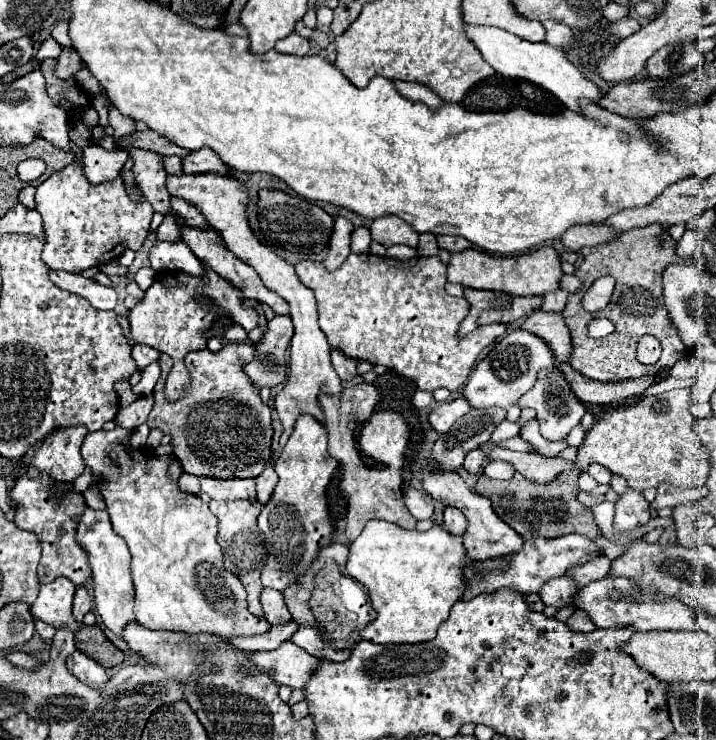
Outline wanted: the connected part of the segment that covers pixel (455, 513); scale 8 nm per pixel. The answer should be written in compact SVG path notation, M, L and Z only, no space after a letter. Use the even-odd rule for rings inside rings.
M446 507L444 509L444 525L446 525L446 531L452 533L452 537L462 537L464 529L468 527L468 521L460 509Z

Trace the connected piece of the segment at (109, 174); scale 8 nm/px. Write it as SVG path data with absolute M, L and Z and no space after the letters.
M98 145L84 147L84 175L94 185L112 181L114 177L118 177L126 161L128 161L128 153L122 149L106 151L104 147L98 147Z

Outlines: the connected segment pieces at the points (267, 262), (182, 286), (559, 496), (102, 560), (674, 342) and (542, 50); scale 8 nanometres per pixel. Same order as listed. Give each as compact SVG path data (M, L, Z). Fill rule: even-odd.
M204 173L204 175L182 175L182 177L168 177L166 183L168 191L172 193L172 197L180 197L184 201L188 201L190 205L194 205L196 209L200 209L200 213L206 217L206 221L210 223L210 227L214 227L226 247L242 261L248 261L248 265L252 265L256 269L256 273L260 275L262 283L278 293L282 299L288 301L290 305L290 317L294 323L294 337L290 343L290 375L288 375L288 383L286 387L276 395L274 399L274 407L278 411L278 417L284 425L284 431L280 437L280 446L273 452L270 465L274 465L278 460L287 440L292 433L294 421L298 415L312 415L318 421L324 419L322 409L316 401L320 389L328 391L328 393L338 393L342 391L342 379L338 377L338 373L332 367L330 361L330 347L328 341L324 337L324 331L320 329L318 321L316 321L316 299L312 289L308 289L306 285L302 285L298 281L298 275L294 271L294 267L290 263L286 263L280 255L272 253L268 247L264 247L250 231L248 227L248 219L246 219L246 203L248 203L248 193L246 189L234 181L232 177L220 177L214 173Z
M206 267L206 277L192 277L186 273L160 273L154 285L146 291L144 299L136 303L128 311L130 321L130 335L134 343L154 347L160 353L166 353L174 359L184 359L190 351L200 351L207 347L206 331L216 321L216 311L208 311L206 307L196 305L192 299L196 295L206 295L214 299L222 309L230 311L232 319L242 325L248 333L258 325L258 311L256 309L242 309L242 293L232 289L228 281L224 281L218 273Z
M566 471L554 483L538 485L516 473L510 481L478 481L476 493L492 501L496 515L516 529L524 539L532 537L560 537L568 533L578 533L588 539L598 535L598 525L588 507L580 505L574 497L574 487L578 485L578 471Z
M84 505L84 513L78 517L76 541L86 551L88 563L92 569L92 583L94 583L94 601L96 611L102 617L104 625L112 629L116 635L122 635L122 629L134 617L134 585L130 579L130 551L126 541L112 531L112 523L108 511L96 511Z
M648 225L642 229L632 229L616 237L614 241L600 243L582 249L582 265L576 269L576 277L582 279L582 289L588 289L598 277L612 275L616 279L616 289L612 301L604 311L588 313L580 307L580 291L570 293L566 307L562 311L566 325L572 333L572 353L568 363L584 377L600 383L618 383L626 379L640 379L644 375L656 375L662 367L672 367L680 357L686 355L676 329L668 323L664 297L662 297L662 271L670 263L684 263L676 255L676 245L670 237L660 243L658 235L662 225ZM652 299L652 301L650 301ZM594 317L606 317L614 323L614 333L604 339L586 337L586 323ZM642 335L656 335L662 343L662 357L654 365L642 365L636 359L636 343Z
M466 25L464 27L468 37L474 41L474 45L480 49L482 57L488 61L488 65L510 79L522 79L528 83L534 83L538 87L544 87L546 91L550 91L552 95L556 95L568 109L582 113L580 109L580 101L590 101L590 103L598 103L600 97L604 97L604 93L600 93L600 87L586 79L582 75L582 71L572 65L566 55L558 49L554 49L548 43L532 43L526 41L514 33L508 33L504 29L496 29L496 27L474 27L474 25Z

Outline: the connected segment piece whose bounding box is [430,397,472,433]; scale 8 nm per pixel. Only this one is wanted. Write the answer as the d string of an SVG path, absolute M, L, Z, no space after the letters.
M458 397L454 401L446 401L446 403L440 403L432 409L430 413L430 425L442 433L442 431L448 431L460 417L464 417L466 413L472 411L472 405L468 405L468 401L464 401L464 397Z

